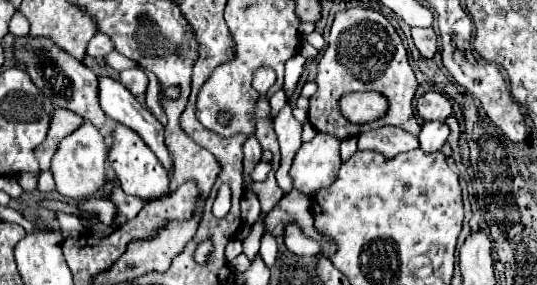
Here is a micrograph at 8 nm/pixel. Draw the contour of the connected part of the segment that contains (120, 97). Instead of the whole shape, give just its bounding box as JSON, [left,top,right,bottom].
[99,77,173,173]

